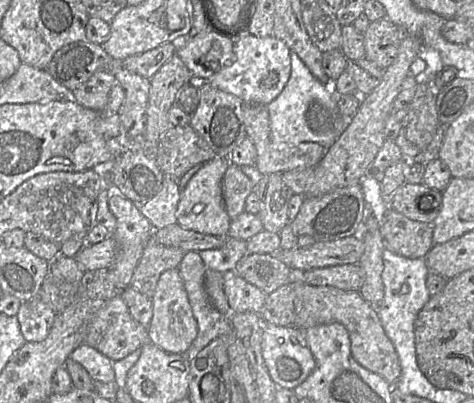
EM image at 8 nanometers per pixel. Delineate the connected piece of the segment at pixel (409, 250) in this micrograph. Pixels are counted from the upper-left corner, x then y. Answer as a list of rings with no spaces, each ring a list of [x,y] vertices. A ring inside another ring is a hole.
[[[386,207],[379,231],[386,250],[409,259],[424,259],[433,247],[433,225],[408,219]]]

